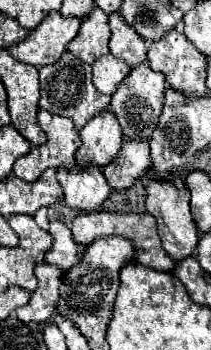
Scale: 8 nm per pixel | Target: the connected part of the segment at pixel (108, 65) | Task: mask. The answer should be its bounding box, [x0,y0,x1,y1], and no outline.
[92,54,130,94]

